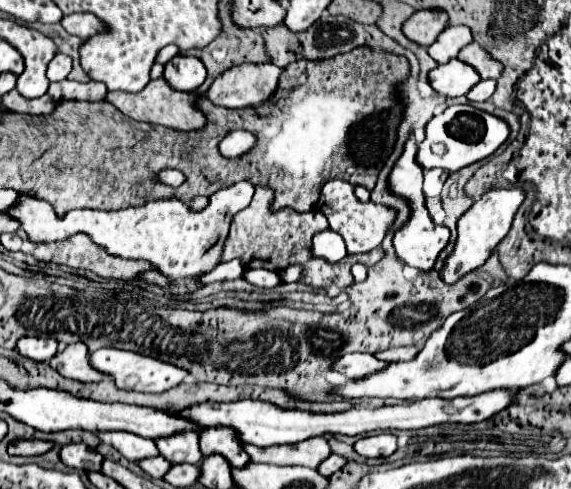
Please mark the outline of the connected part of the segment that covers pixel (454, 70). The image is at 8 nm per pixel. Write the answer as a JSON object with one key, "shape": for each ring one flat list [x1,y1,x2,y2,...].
{"shape":[[450,59,448,63,430,71,430,85,444,97,466,95,478,81,478,71,460,59]]}

